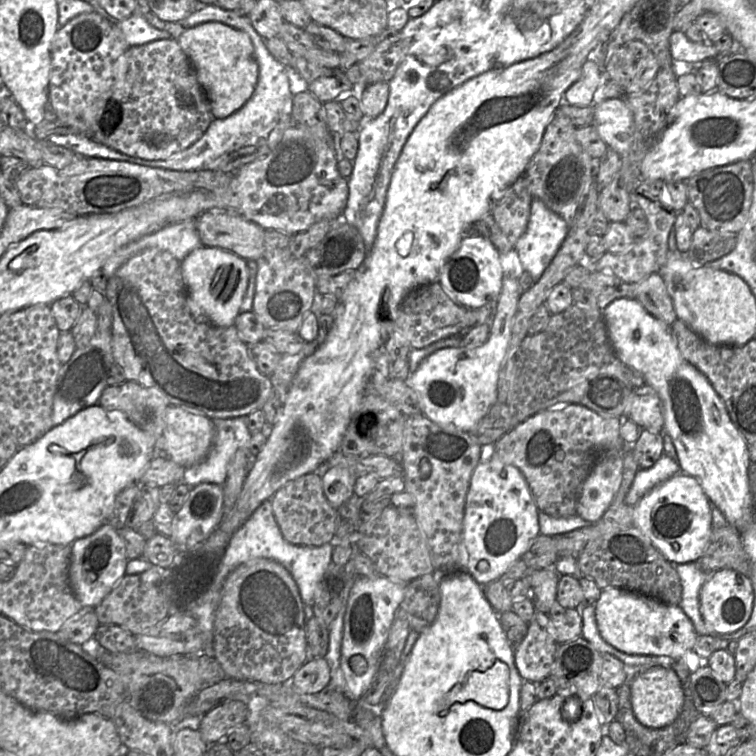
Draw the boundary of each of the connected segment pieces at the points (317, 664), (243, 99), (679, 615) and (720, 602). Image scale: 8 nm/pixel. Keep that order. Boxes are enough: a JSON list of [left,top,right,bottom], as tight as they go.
[[291,658,330,695],[177,22,258,119],[595,587,697,659],[700,569,754,634]]

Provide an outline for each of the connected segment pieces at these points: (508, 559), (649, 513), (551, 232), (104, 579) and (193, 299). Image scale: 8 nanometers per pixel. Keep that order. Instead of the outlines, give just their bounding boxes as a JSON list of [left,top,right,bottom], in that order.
[[459,454,539,585],[633,472,712,562],[514,198,568,281],[69,523,127,610],[180,246,247,327]]

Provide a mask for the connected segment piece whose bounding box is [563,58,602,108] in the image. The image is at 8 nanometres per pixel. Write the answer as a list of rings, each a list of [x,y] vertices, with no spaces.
[[[588,59],[582,67],[580,77],[565,92],[563,103],[580,108],[592,105],[594,93],[599,85],[601,71],[595,59]]]

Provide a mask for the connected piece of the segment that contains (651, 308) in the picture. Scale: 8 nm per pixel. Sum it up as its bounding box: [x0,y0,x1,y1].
[635,273,677,326]

